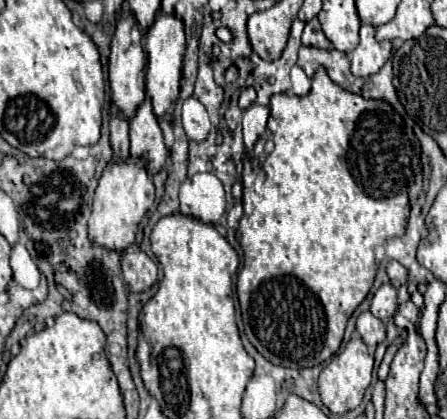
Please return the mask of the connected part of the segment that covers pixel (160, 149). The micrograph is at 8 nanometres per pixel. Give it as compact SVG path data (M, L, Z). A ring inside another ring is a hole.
M148 97L130 119L130 153L148 159L150 173L158 173L168 159L168 149Z

